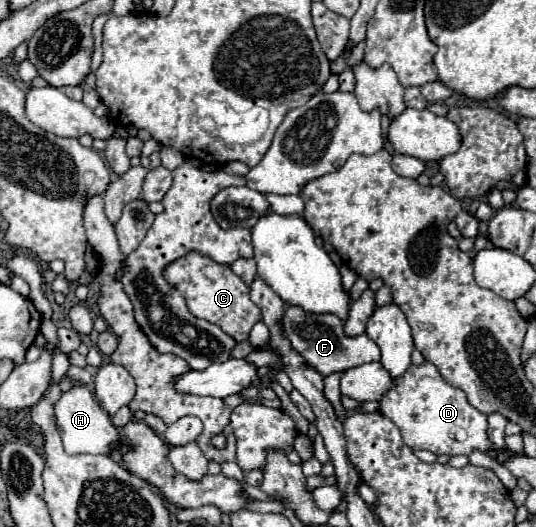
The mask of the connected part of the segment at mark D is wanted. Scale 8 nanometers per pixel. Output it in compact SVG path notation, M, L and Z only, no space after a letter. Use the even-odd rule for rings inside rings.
M432 363L410 365L408 371L394 381L394 387L380 401L380 413L398 425L402 439L410 449L426 449L436 455L450 457L482 451L492 459L498 457L498 451L492 447L486 433L486 415L468 403L462 389L446 383Z

